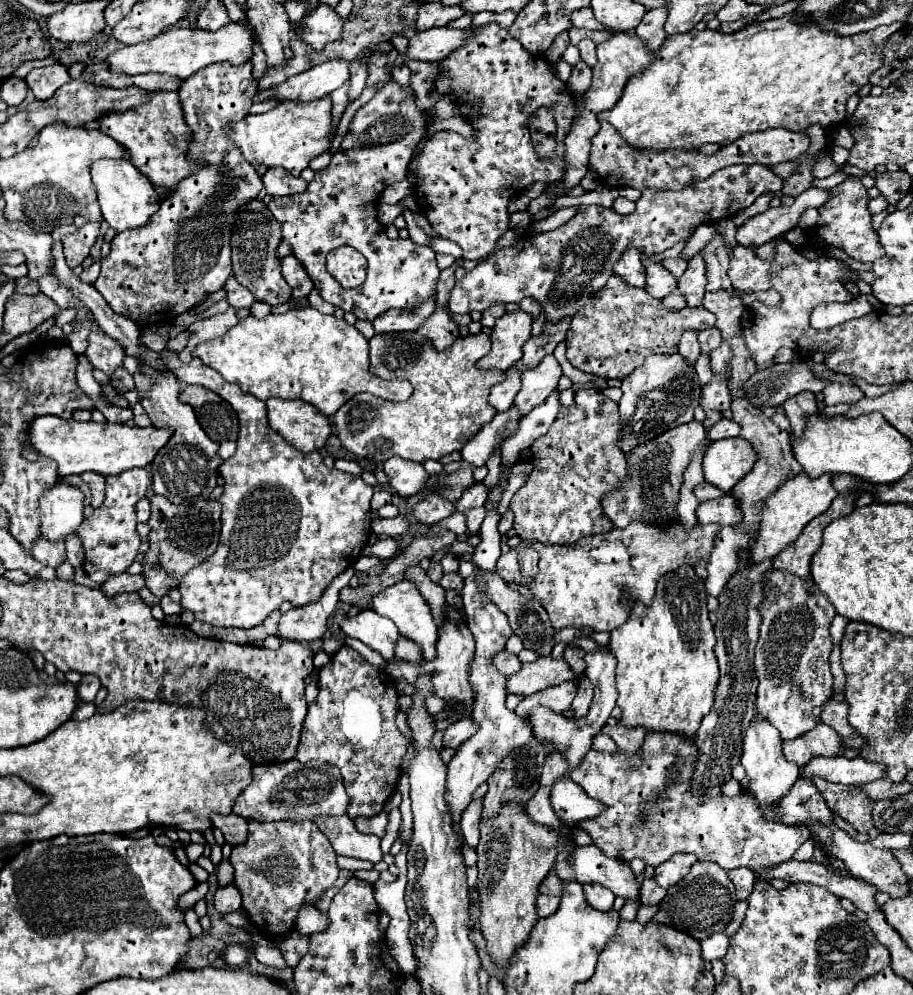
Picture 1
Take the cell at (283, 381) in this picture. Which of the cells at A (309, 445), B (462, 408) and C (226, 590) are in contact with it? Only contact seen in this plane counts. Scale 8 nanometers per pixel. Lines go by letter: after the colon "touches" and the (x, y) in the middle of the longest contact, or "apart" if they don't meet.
A: touches (303, 400)
B: touches (374, 394)
C: touches (226, 380)

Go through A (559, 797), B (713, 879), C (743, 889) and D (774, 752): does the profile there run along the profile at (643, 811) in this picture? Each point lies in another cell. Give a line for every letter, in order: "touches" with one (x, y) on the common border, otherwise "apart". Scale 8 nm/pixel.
A: touches (584, 791)
B: touches (714, 863)
C: touches (746, 867)
D: touches (751, 795)

